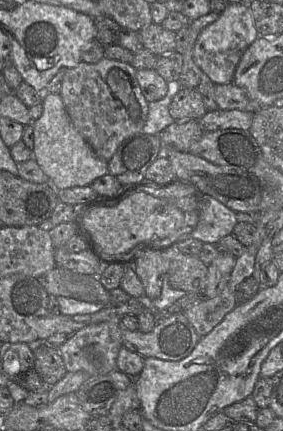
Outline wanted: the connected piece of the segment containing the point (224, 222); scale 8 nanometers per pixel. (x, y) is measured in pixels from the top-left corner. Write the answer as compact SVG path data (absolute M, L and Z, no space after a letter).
M199 194L199 221L192 232L181 235L179 241L195 238L203 243L217 244L223 237L231 235L238 223L236 212L207 194Z

